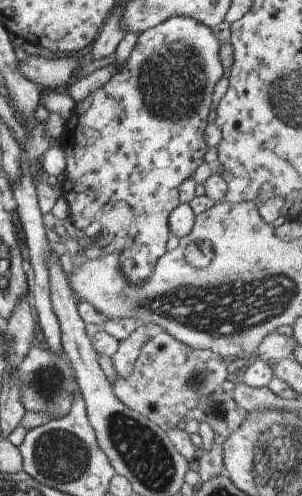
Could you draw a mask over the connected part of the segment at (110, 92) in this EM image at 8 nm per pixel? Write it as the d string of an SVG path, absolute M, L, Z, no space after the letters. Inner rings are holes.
M168 16L164 22L138 35L128 58L118 71L98 90L75 104L72 114L63 124L58 137L58 145L65 156L61 196L66 201L74 227L85 230L94 214L106 202L124 202L130 212L134 210L124 246L118 252L118 266L128 284L142 284L152 274L158 258L166 252L164 246L169 233L167 218L180 203L178 187L202 164L202 156L209 148L202 134L210 112L212 89L223 74L219 50L220 42L208 26L188 16Z

